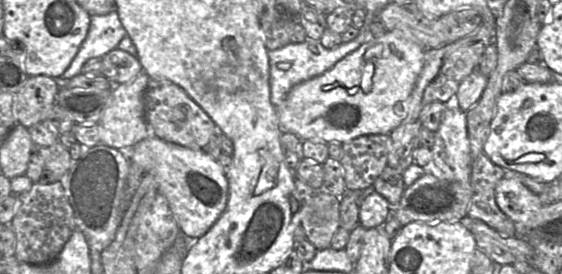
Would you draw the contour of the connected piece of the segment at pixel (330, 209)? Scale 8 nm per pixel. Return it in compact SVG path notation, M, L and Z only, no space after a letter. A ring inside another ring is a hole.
M327 190L302 203L300 226L306 239L317 250L331 247L331 241L340 228L340 198Z

